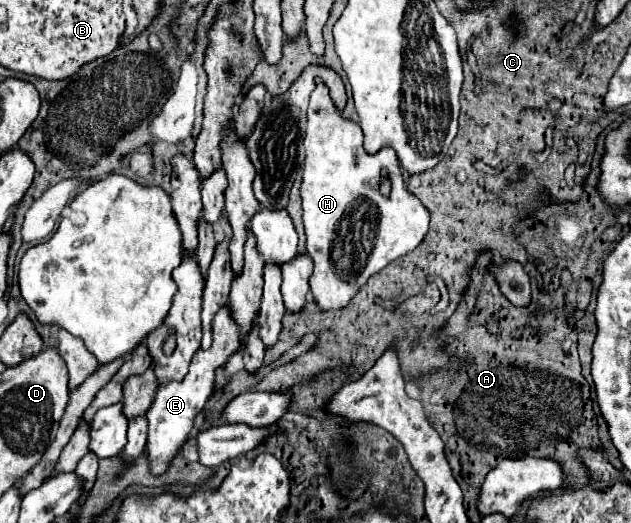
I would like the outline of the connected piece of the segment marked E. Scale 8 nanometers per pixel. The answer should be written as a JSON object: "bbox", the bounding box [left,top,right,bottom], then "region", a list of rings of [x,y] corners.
{"bbox":[146,305,242,475],"region":[[[228,305],[220,307],[220,311],[216,313],[214,321],[212,321],[212,333],[214,333],[214,341],[212,347],[208,351],[198,349],[196,357],[192,357],[190,361],[190,371],[186,373],[186,377],[178,383],[178,381],[168,381],[164,385],[158,385],[156,395],[154,395],[154,403],[146,413],[148,419],[148,443],[146,443],[146,451],[150,457],[150,469],[154,475],[164,473],[166,467],[170,465],[172,457],[176,455],[176,451],[186,443],[192,425],[194,425],[194,417],[198,415],[198,411],[202,411],[204,403],[212,397],[214,393],[214,383],[216,383],[216,371],[220,367],[226,365],[226,361],[238,353],[238,349],[242,347],[240,343],[240,329],[236,329],[236,321],[232,321],[232,311],[228,309]]]}

